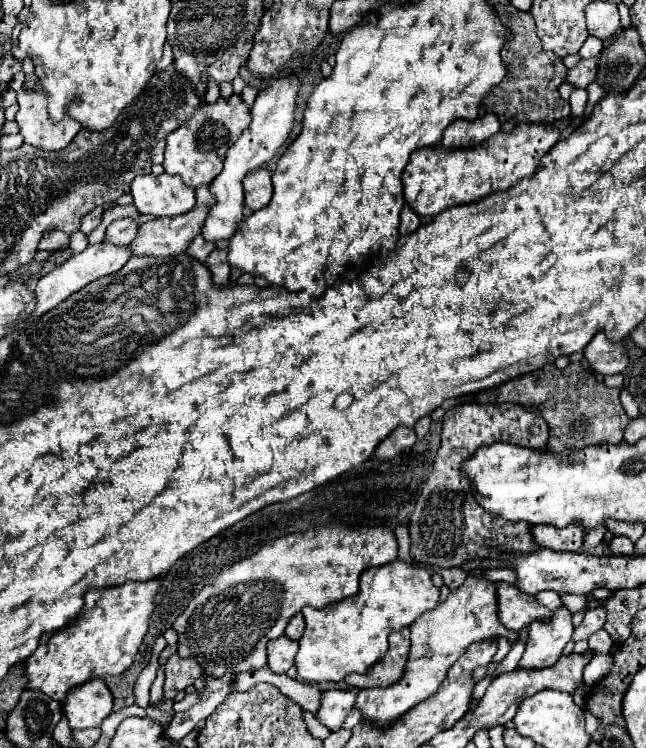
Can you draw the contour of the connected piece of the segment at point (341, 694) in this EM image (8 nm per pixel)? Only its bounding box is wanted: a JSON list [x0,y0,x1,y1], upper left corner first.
[316,690,356,732]

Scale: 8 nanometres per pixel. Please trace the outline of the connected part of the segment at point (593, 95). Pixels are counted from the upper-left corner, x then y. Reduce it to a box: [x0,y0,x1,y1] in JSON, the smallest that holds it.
[584,82,606,118]

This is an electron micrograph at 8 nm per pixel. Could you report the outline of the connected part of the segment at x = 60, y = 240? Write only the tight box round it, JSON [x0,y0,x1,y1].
[38,230,70,252]

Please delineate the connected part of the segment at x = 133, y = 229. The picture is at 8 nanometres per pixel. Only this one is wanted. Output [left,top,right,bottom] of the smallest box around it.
[104,218,140,246]

